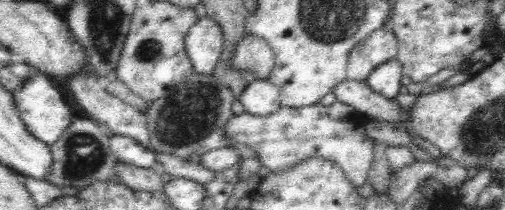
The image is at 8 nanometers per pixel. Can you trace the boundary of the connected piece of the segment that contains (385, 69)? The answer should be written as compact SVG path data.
M395 58L376 66L366 78L369 88L384 96L394 98L401 88L402 66Z

